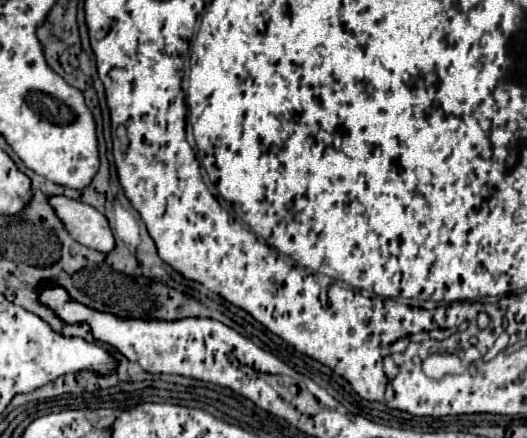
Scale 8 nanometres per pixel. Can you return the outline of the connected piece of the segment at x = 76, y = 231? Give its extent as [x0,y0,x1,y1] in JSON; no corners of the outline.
[49,197,115,253]

